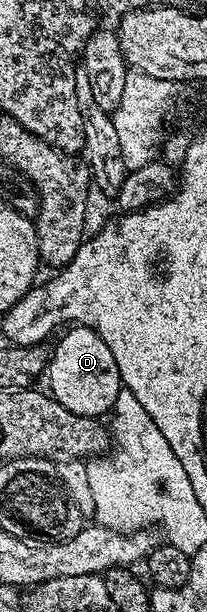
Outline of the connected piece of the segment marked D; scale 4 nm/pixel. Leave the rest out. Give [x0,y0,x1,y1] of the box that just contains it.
[45,326,121,417]

